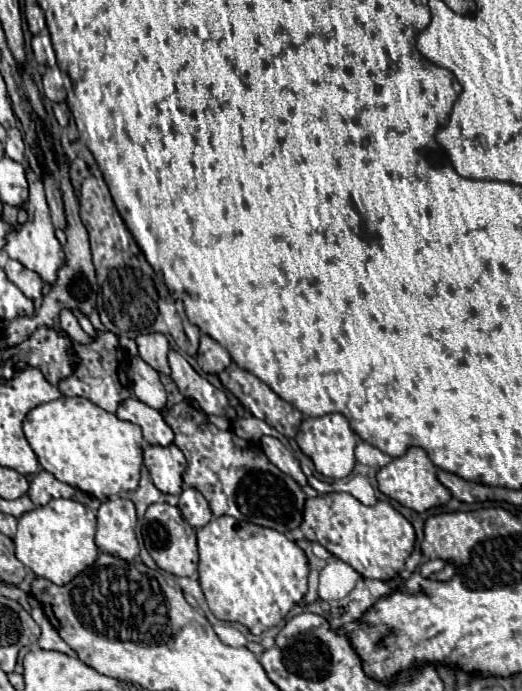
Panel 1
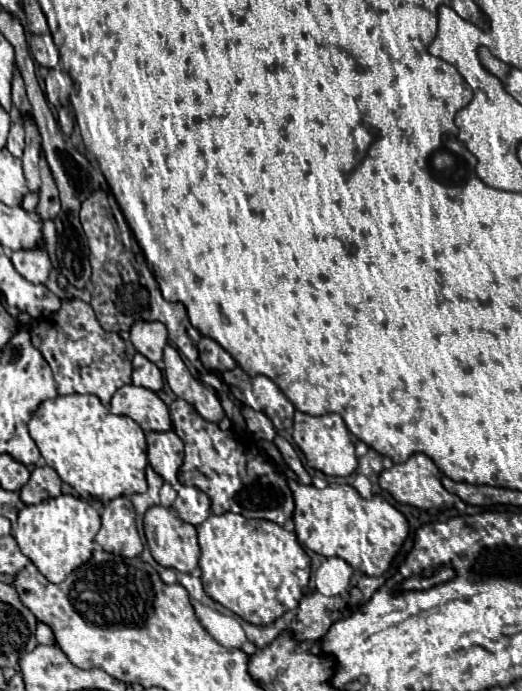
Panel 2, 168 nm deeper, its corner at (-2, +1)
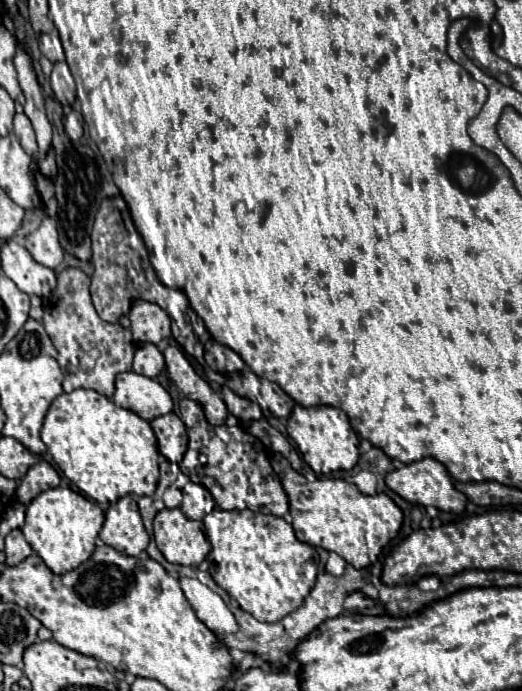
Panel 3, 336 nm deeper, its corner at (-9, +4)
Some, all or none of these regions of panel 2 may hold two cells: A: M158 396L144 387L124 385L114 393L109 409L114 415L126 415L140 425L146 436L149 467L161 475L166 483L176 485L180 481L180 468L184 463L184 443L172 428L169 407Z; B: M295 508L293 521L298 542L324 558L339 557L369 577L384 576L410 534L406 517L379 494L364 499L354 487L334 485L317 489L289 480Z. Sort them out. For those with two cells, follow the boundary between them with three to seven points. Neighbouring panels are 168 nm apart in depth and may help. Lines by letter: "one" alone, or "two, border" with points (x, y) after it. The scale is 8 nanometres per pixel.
A: two, border (172, 430), (164, 432), (151, 430), (145, 434)
B: one

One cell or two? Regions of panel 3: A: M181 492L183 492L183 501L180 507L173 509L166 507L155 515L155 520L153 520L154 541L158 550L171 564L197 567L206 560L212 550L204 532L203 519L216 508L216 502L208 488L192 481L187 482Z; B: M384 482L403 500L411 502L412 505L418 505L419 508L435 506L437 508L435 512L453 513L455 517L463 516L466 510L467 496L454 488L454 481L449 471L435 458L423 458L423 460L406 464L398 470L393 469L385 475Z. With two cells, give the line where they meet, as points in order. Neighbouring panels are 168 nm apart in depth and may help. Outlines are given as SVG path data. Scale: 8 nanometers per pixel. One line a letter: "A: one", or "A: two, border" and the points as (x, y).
A: two, border (180, 507), (191, 519), (202, 521)
B: one

